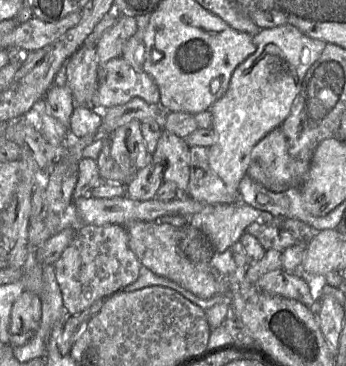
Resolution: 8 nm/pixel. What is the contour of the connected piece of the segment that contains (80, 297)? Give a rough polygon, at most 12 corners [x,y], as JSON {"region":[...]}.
{"region":[[79,226],[55,262],[68,315],[134,282],[124,226]]}

